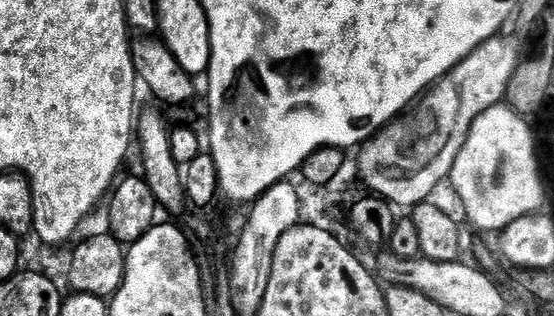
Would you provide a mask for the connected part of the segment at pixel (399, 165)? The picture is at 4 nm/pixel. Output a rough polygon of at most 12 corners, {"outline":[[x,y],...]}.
{"outline":[[489,37],[357,150],[405,211],[449,178],[520,60]]}

